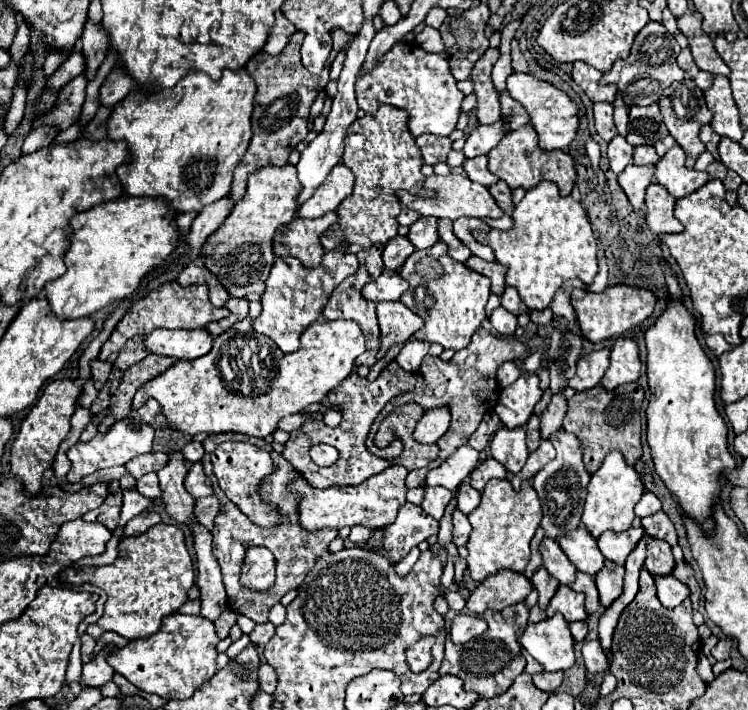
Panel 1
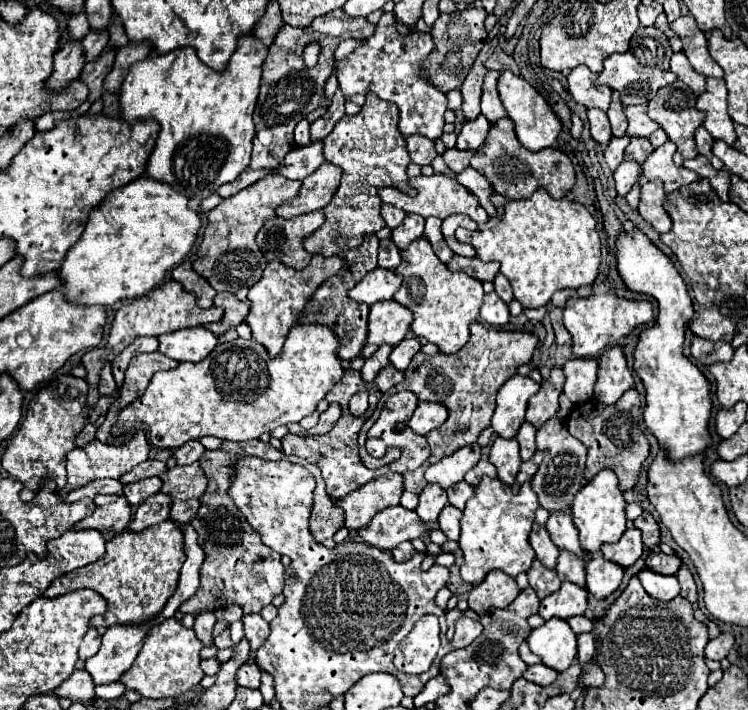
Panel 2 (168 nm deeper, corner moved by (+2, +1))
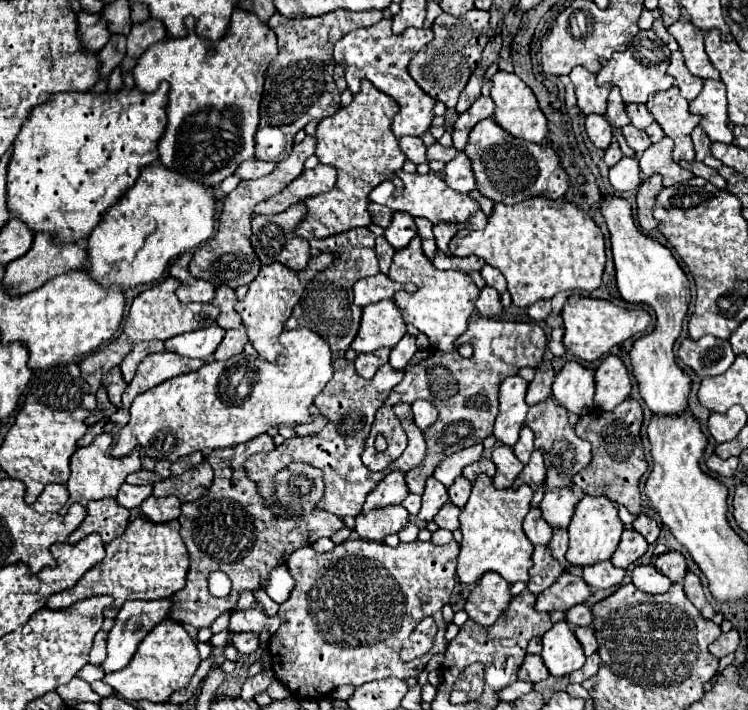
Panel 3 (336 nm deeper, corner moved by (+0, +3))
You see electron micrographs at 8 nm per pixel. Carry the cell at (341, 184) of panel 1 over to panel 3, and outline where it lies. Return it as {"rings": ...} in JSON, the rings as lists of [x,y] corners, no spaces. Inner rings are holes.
{"rings":[[[318,164],[314,170],[304,170],[296,182],[288,184],[280,194],[268,198],[254,208],[256,214],[280,214],[292,204],[300,204],[310,196],[326,194],[336,184],[336,168],[328,164]]]}

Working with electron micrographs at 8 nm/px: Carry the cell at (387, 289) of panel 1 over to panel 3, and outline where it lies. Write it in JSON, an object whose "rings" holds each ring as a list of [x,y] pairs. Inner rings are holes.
{"rings":[[[376,274],[376,276],[370,276],[370,278],[362,278],[354,284],[354,302],[358,306],[368,306],[372,302],[380,302],[384,298],[392,298],[392,294],[396,290],[406,290],[410,293],[414,293],[417,290],[417,286],[412,283],[398,284],[394,280],[390,280],[386,274]]]}

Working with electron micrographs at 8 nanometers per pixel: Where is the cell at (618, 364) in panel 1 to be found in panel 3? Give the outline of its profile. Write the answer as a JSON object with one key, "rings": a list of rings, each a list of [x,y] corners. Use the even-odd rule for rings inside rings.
{"rings":[[[606,356],[596,370],[596,394],[594,402],[602,410],[614,410],[630,396],[632,382],[620,356]]]}

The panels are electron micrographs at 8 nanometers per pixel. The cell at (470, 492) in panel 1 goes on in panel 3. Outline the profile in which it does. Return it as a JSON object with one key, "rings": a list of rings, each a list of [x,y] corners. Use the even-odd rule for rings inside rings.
{"rings":[[[464,476],[456,478],[456,482],[448,488],[450,502],[452,502],[452,504],[456,504],[458,508],[464,508],[464,504],[468,502],[468,496],[470,496],[470,486],[472,486],[472,484],[470,484]]]}

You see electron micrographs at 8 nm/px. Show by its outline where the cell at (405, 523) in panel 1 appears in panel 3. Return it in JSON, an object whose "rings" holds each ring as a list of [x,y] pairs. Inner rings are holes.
{"rings":[[[388,506],[374,510],[370,514],[356,516],[356,532],[364,540],[380,542],[390,534],[398,534],[410,522],[408,510],[404,506]]]}

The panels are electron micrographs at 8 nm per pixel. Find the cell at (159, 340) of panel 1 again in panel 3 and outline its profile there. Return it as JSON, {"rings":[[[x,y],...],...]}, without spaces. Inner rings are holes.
{"rings":[[[210,326],[210,328],[194,330],[188,334],[178,334],[176,338],[168,338],[168,342],[164,342],[164,346],[168,352],[176,352],[180,356],[208,360],[214,354],[214,350],[218,348],[218,344],[222,342],[222,336],[224,336],[222,328]]]}

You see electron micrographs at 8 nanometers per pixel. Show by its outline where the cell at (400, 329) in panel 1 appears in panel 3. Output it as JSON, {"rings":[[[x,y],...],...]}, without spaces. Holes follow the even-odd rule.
{"rings":[[[394,300],[368,304],[362,312],[362,322],[352,350],[356,352],[374,352],[376,348],[394,348],[400,338],[406,334],[406,322],[396,308]]]}

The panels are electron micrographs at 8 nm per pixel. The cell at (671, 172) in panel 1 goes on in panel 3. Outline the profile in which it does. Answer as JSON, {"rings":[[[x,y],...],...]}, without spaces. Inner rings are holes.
{"rings":[[[662,138],[640,156],[640,170],[646,178],[652,174],[660,174],[664,178],[664,186],[672,186],[694,176],[690,170],[672,160],[672,146],[674,142],[670,138]]]}

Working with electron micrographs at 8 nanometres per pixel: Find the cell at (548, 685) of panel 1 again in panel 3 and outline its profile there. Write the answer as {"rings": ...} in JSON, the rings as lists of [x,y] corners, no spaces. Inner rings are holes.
{"rings":[[[526,656],[524,664],[522,664],[520,670],[518,670],[518,680],[532,682],[532,684],[542,682],[542,680],[546,680],[548,676],[550,676],[550,672],[548,672],[548,668],[544,666],[544,662],[542,662],[540,656]]]}

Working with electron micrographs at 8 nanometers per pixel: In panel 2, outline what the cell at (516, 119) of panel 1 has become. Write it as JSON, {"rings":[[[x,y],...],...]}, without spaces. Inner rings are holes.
{"rings":[[[488,70],[486,76],[484,76],[483,88],[482,88],[482,114],[494,122],[494,120],[500,120],[502,116],[506,116],[506,110],[502,108],[502,102],[500,102],[500,96],[496,92],[496,80],[498,80],[500,72],[498,70]]]}

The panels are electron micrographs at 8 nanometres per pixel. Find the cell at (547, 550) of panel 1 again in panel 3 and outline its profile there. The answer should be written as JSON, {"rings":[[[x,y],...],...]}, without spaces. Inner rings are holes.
{"rings":[[[532,508],[524,518],[524,532],[534,546],[548,546],[554,530],[548,526],[548,522],[544,522],[540,510]]]}

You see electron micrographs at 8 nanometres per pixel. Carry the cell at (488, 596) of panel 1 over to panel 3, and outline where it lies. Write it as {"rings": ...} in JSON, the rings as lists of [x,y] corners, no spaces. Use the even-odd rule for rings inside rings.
{"rings":[[[488,572],[478,580],[464,608],[476,624],[488,626],[498,620],[498,616],[508,608],[510,600],[510,584],[498,572]]]}

